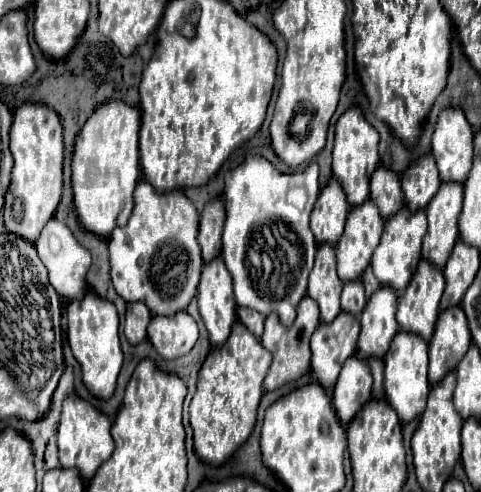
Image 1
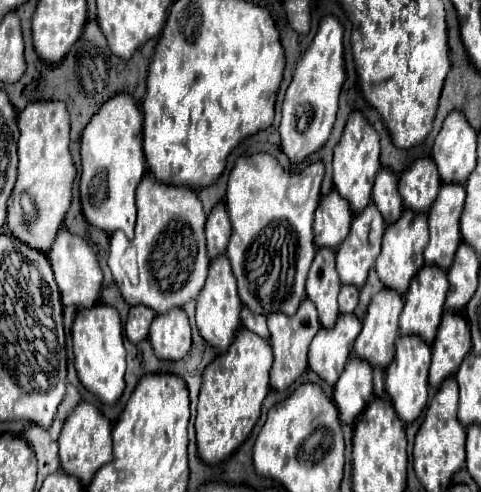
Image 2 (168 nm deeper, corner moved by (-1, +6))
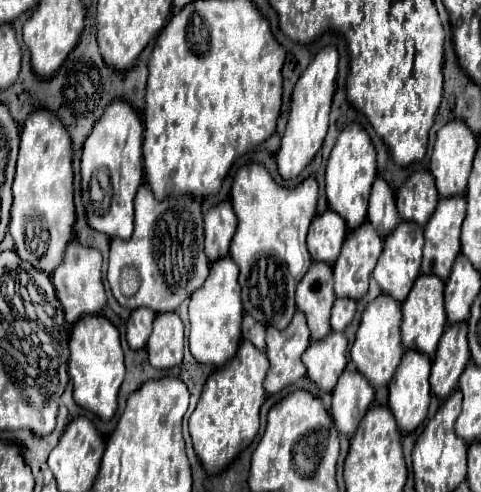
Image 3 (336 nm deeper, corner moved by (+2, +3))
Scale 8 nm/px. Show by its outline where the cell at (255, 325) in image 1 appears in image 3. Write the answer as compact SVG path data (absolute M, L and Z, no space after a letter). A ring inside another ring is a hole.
M244 315L244 321L242 321L242 339L250 341L254 347L264 351L266 349L266 329L264 329L264 325L258 323L256 319L252 319L250 315Z

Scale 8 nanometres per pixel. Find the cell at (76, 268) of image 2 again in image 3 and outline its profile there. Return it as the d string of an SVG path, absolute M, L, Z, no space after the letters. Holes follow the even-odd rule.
M72 241L66 251L64 263L52 273L52 283L56 287L56 297L64 307L64 317L68 323L76 323L82 315L100 313L106 307L106 291L102 285L102 255L92 247L84 247Z

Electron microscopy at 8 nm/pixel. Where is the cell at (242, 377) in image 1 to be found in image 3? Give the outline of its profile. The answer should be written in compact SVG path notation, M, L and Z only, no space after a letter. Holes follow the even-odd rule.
M242 341L234 359L208 377L202 389L202 397L190 417L190 435L194 451L200 457L200 463L206 473L216 475L254 441L260 427L258 411L266 401L266 393L262 387L266 373L268 359L264 351L252 347L252 343L248 341Z

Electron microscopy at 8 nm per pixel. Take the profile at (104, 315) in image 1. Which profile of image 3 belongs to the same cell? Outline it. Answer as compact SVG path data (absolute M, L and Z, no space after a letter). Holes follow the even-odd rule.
M86 315L74 325L70 335L68 373L74 387L74 401L104 421L112 419L118 407L118 389L124 381L124 355L120 347L120 333L104 315Z

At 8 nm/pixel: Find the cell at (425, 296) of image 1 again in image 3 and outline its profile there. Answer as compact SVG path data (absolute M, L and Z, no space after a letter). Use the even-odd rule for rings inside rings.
M420 275L402 303L402 345L412 351L420 351L428 357L434 357L438 341L446 329L446 315L444 315L444 283L436 275Z

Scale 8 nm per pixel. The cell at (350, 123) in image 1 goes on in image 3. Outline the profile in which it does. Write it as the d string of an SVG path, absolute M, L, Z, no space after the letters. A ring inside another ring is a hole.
M352 123L340 133L340 137L330 153L330 159L326 163L328 205L348 223L350 231L360 227L366 221L368 199L370 199L370 189L372 189L374 179L376 179L376 151L374 151L372 139L364 127Z

